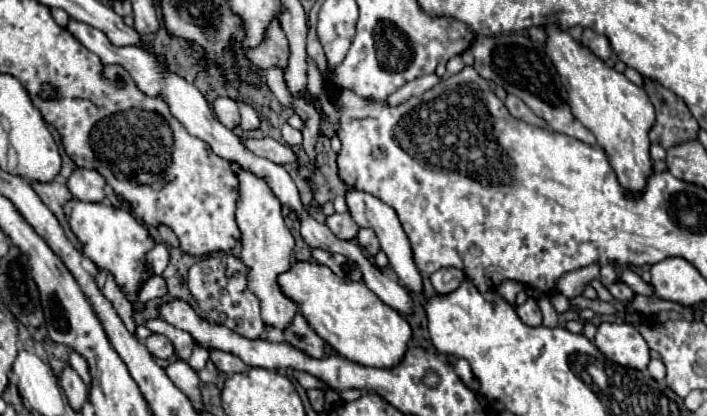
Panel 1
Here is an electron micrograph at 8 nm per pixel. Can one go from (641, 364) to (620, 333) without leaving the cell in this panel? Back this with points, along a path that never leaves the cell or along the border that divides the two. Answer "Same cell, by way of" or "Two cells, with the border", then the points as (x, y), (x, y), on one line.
Same cell, by way of (632, 357)

